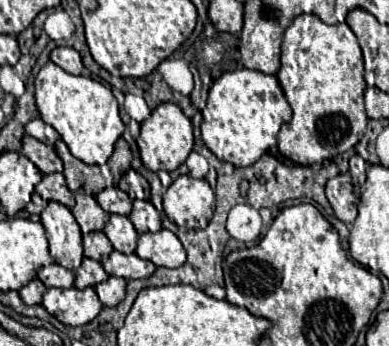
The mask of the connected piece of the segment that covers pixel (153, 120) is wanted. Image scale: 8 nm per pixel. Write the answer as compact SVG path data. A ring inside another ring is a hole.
M165 102L165 104L157 106L151 112L151 116L141 124L141 136L137 140L137 146L139 146L139 154L141 154L145 168L149 168L153 172L159 172L159 170L173 172L187 160L189 152L193 150L191 120L183 114L183 110L177 104Z

